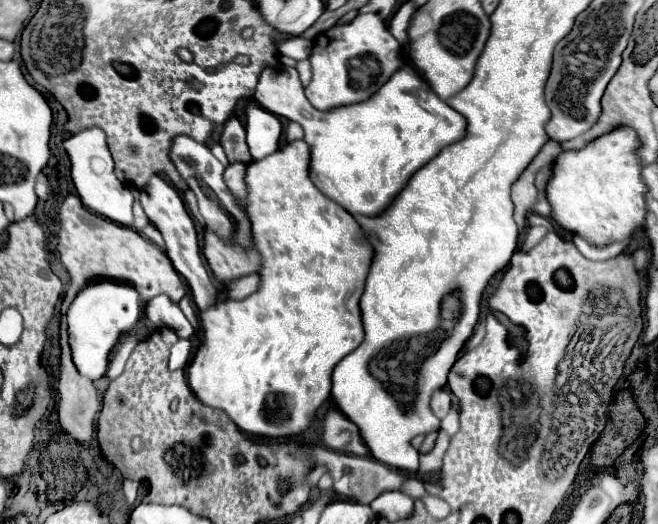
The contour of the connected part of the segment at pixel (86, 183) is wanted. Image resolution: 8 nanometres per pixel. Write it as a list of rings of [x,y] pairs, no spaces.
[[[90,127],[84,129],[76,135],[72,135],[70,139],[64,141],[64,149],[70,157],[70,175],[74,181],[74,187],[80,195],[80,201],[94,213],[104,215],[106,219],[126,225],[126,221],[132,221],[132,203],[134,203],[134,195],[132,191],[122,185],[116,175],[114,175],[114,161],[110,157],[108,145],[106,145],[106,135],[100,127]]]

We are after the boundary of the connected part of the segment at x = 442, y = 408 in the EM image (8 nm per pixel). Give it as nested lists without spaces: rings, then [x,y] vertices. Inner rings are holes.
[[[438,389],[434,395],[432,395],[432,411],[436,413],[436,417],[444,419],[446,413],[450,411],[450,395],[444,391],[444,389]]]

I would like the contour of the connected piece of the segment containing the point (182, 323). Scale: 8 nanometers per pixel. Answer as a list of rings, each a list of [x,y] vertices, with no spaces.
[[[154,297],[146,305],[146,317],[156,325],[156,327],[168,327],[178,333],[182,339],[190,339],[194,335],[194,327],[188,323],[184,313],[166,297]]]

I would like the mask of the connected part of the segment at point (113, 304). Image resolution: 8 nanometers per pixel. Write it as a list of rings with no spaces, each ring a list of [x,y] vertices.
[[[104,279],[84,287],[66,311],[68,343],[72,349],[72,363],[76,365],[78,373],[92,381],[100,379],[108,369],[108,355],[112,347],[118,343],[120,335],[124,335],[138,323],[138,319],[140,299],[138,291],[132,285]]]

